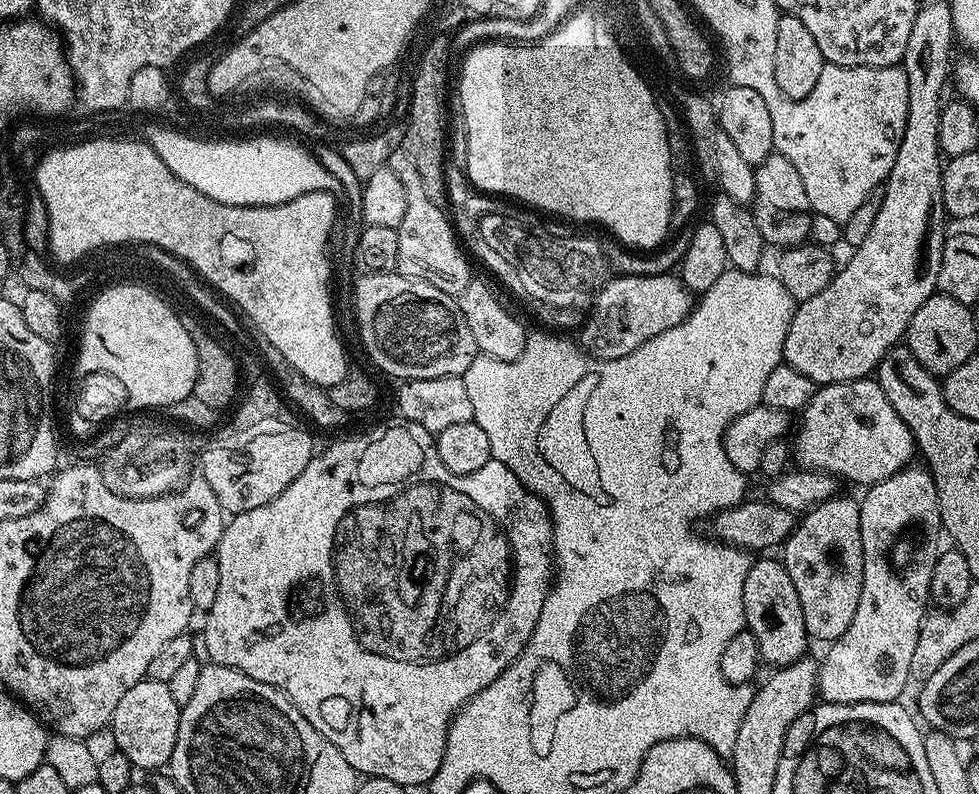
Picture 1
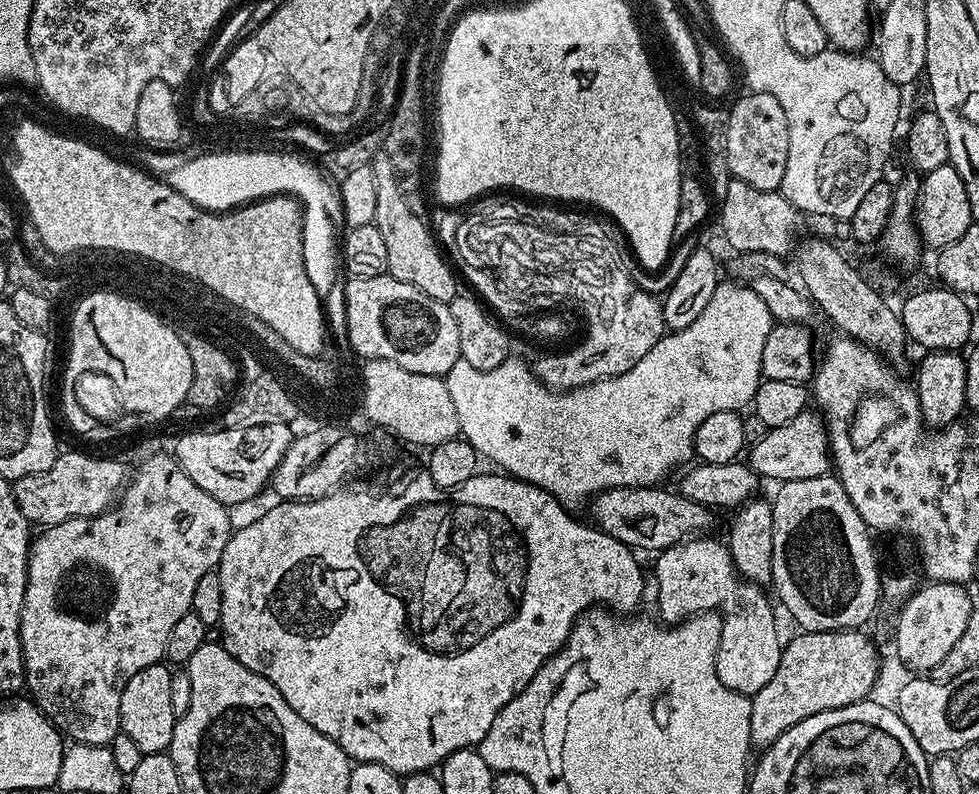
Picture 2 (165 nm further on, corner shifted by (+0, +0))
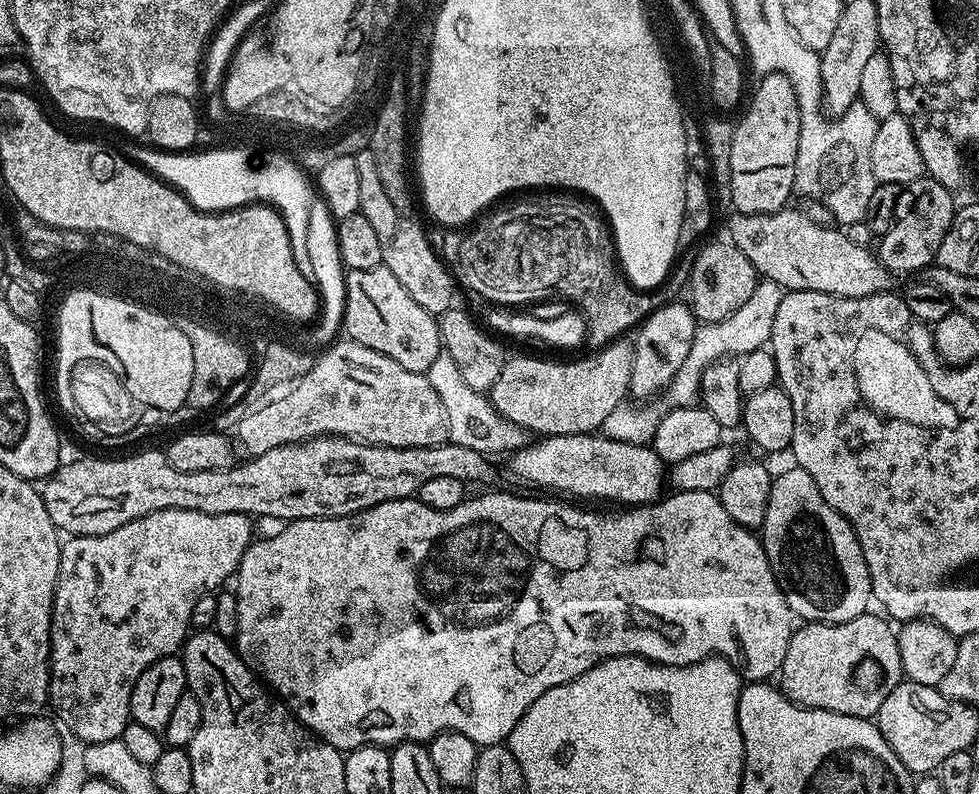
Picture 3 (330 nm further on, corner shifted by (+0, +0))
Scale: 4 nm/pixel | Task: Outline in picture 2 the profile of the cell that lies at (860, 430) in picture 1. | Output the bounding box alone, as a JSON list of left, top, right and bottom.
[746,410,829,482]

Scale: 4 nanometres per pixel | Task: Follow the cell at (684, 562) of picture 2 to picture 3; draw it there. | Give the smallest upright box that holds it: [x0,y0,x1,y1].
[234,490,794,750]

